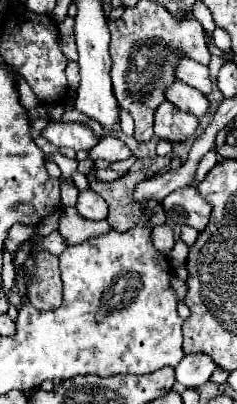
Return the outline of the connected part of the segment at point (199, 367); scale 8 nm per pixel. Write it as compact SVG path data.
M187 354L175 368L177 382L185 388L199 388L209 380L215 368L217 364L207 354Z

